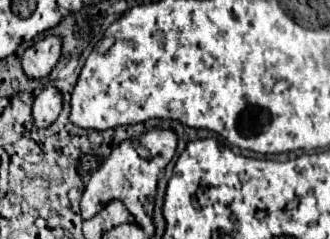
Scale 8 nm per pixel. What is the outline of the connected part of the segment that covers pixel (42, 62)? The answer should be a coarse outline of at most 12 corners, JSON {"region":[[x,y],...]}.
{"region":[[47,36],[21,56],[27,78],[45,78],[61,56],[61,38]]}

